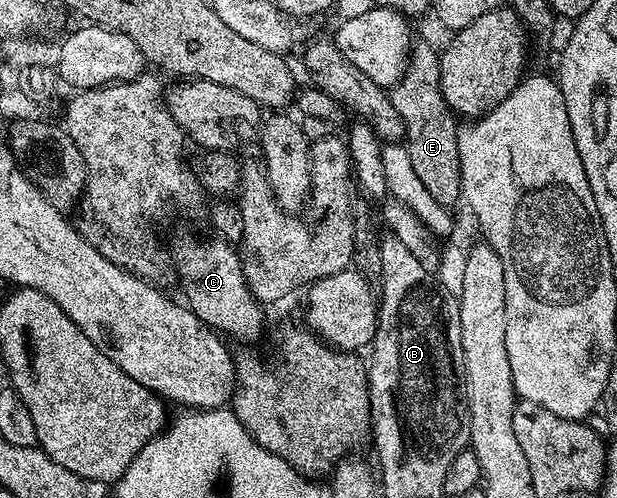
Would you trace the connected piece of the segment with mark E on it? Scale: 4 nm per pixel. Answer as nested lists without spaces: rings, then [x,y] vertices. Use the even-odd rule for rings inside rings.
[[[416,43],[411,49],[407,68],[389,95],[403,123],[405,147],[417,178],[433,194],[438,204],[452,206],[460,203],[461,158],[459,157],[459,128],[455,114],[447,107],[441,90],[440,53],[427,44]]]

